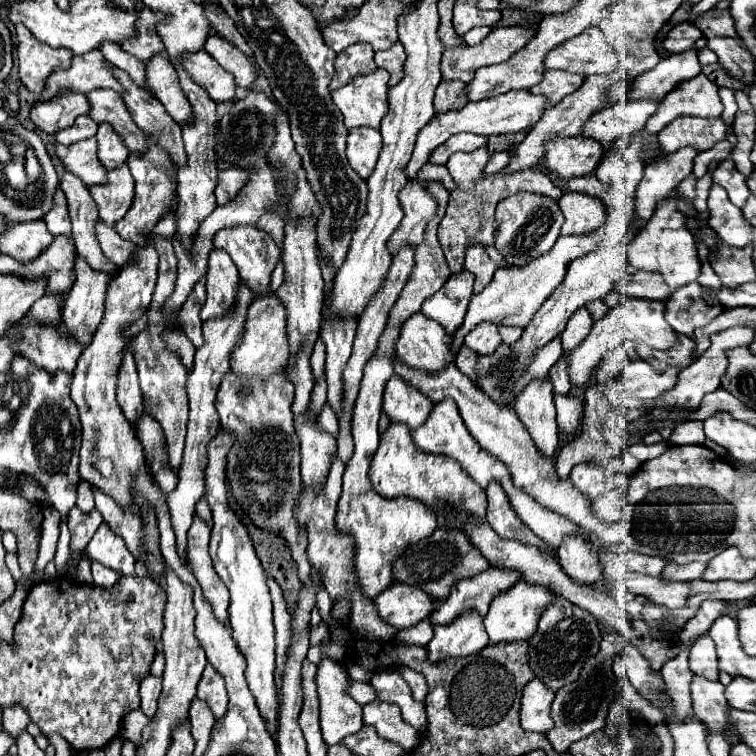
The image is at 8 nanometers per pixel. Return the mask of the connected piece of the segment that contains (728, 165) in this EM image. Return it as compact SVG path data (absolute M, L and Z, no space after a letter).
M731 158L723 160L715 172L713 172L713 182L717 180L717 184L721 184L727 194L729 194L729 200L737 206L737 208L743 208L745 200L749 198L749 190L745 186L745 176L741 172L737 172L735 164Z

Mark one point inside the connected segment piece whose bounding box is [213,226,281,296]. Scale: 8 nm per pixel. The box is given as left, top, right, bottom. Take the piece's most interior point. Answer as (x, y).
(255, 253)

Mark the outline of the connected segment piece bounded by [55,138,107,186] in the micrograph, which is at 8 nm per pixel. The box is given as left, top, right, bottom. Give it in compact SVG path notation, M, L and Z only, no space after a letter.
M97 138L81 140L77 144L55 144L59 160L75 174L79 176L87 186L93 184L105 184L107 170L97 158Z

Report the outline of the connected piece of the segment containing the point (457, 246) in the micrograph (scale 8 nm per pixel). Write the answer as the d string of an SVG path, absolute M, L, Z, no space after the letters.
M479 148L479 150L469 152L469 154L463 154L463 152L453 154L449 158L449 162L445 164L449 168L453 182L455 182L455 190L449 192L449 204L447 204L443 220L439 222L437 238L439 238L439 244L443 248L443 254L445 254L447 264L449 264L453 274L461 272L463 254L469 246L473 246L473 244L493 246L495 244L495 206L501 198L511 196L519 190L545 194L545 196L551 196L555 200L561 196L561 190L551 182L549 174L543 172L541 168L525 168L525 170L509 174L509 176L505 176L503 172L487 176L483 172L487 162L489 162L487 148Z

